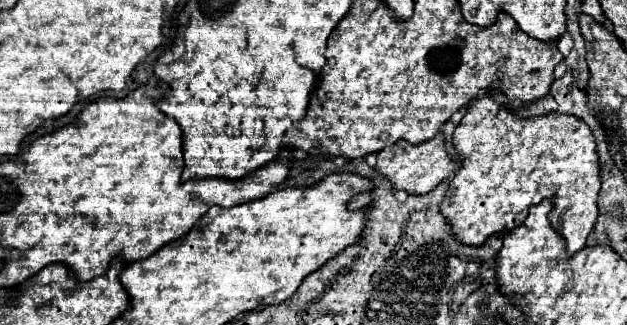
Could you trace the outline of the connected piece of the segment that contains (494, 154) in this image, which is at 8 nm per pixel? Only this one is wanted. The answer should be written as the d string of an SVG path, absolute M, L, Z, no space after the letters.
M488 94L472 100L466 106L466 114L454 130L452 144L460 154L462 164L446 190L444 200L440 202L440 212L446 218L452 236L460 244L474 248L482 246L490 236L504 234L514 226L520 226L530 206L540 204L544 198L552 198L554 208L550 212L550 224L558 234L562 234L568 256L574 256L586 246L586 238L598 218L596 200L600 192L600 166L594 136L582 120L570 114L546 114L520 120L516 114L500 108L498 102Z

